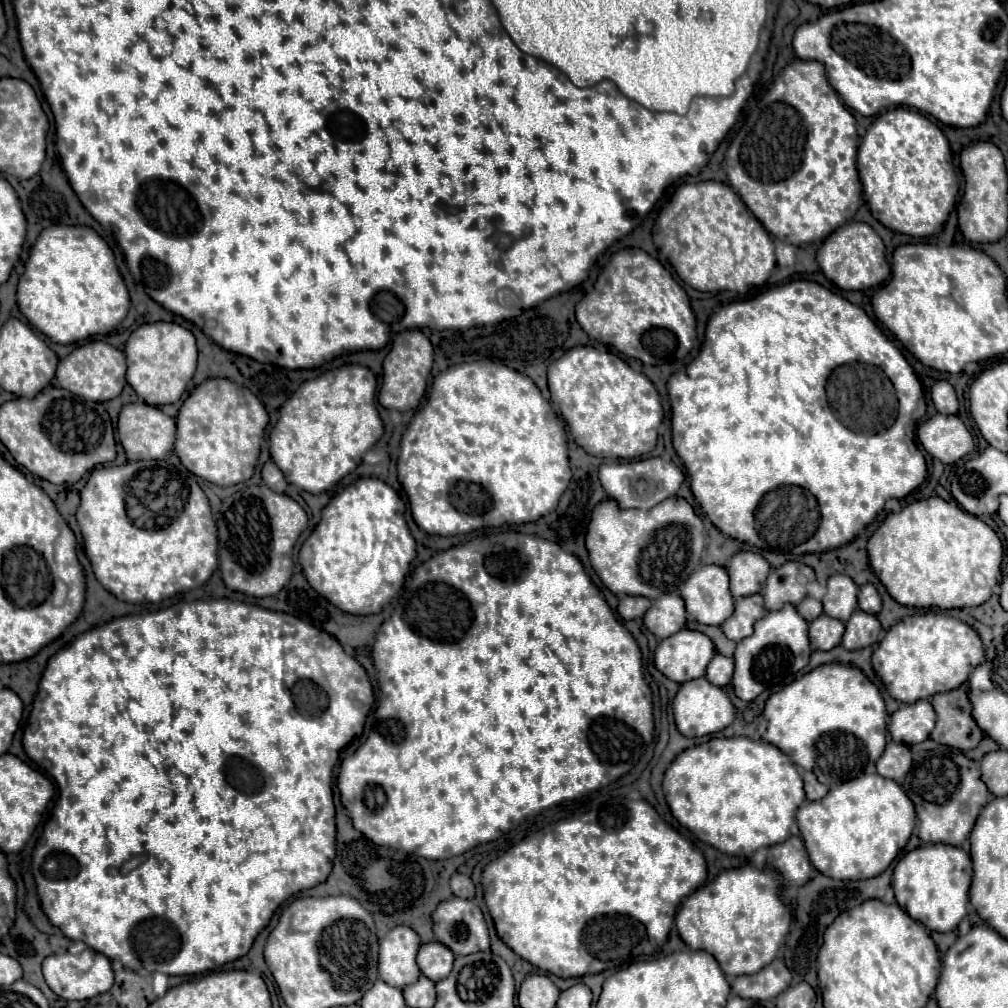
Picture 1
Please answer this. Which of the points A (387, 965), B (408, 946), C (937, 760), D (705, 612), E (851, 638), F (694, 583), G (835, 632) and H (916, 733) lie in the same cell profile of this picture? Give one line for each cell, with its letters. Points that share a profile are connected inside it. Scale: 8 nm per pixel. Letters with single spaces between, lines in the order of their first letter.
A B
C
D F
E
G
H

